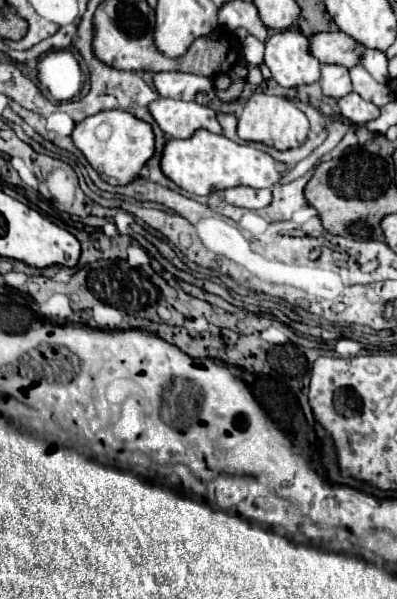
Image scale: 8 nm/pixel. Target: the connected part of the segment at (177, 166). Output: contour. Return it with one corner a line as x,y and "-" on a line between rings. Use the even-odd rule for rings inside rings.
199,129
191,139
171,139
165,145
161,169
163,173
175,181
183,191
193,195
209,195
219,189
231,189
231,187
253,187
253,189
271,189
275,183
279,183
283,171
279,171
279,161
275,161
269,153
251,147
241,145
225,135
215,135
211,131

